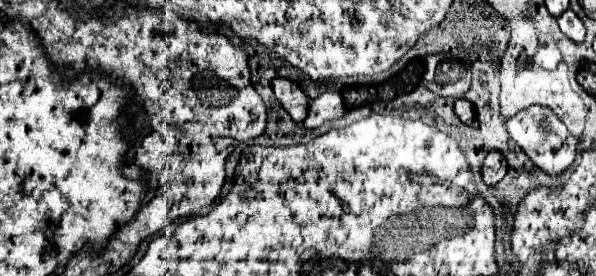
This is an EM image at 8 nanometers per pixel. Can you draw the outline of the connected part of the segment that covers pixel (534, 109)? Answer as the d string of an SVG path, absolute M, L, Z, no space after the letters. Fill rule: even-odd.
M531 105L519 111L515 117L507 121L507 131L511 139L529 155L529 159L549 177L561 175L575 161L579 139L571 135L569 129L563 125L563 121L559 121L559 117L555 117L555 113L551 113L551 109L547 107Z

